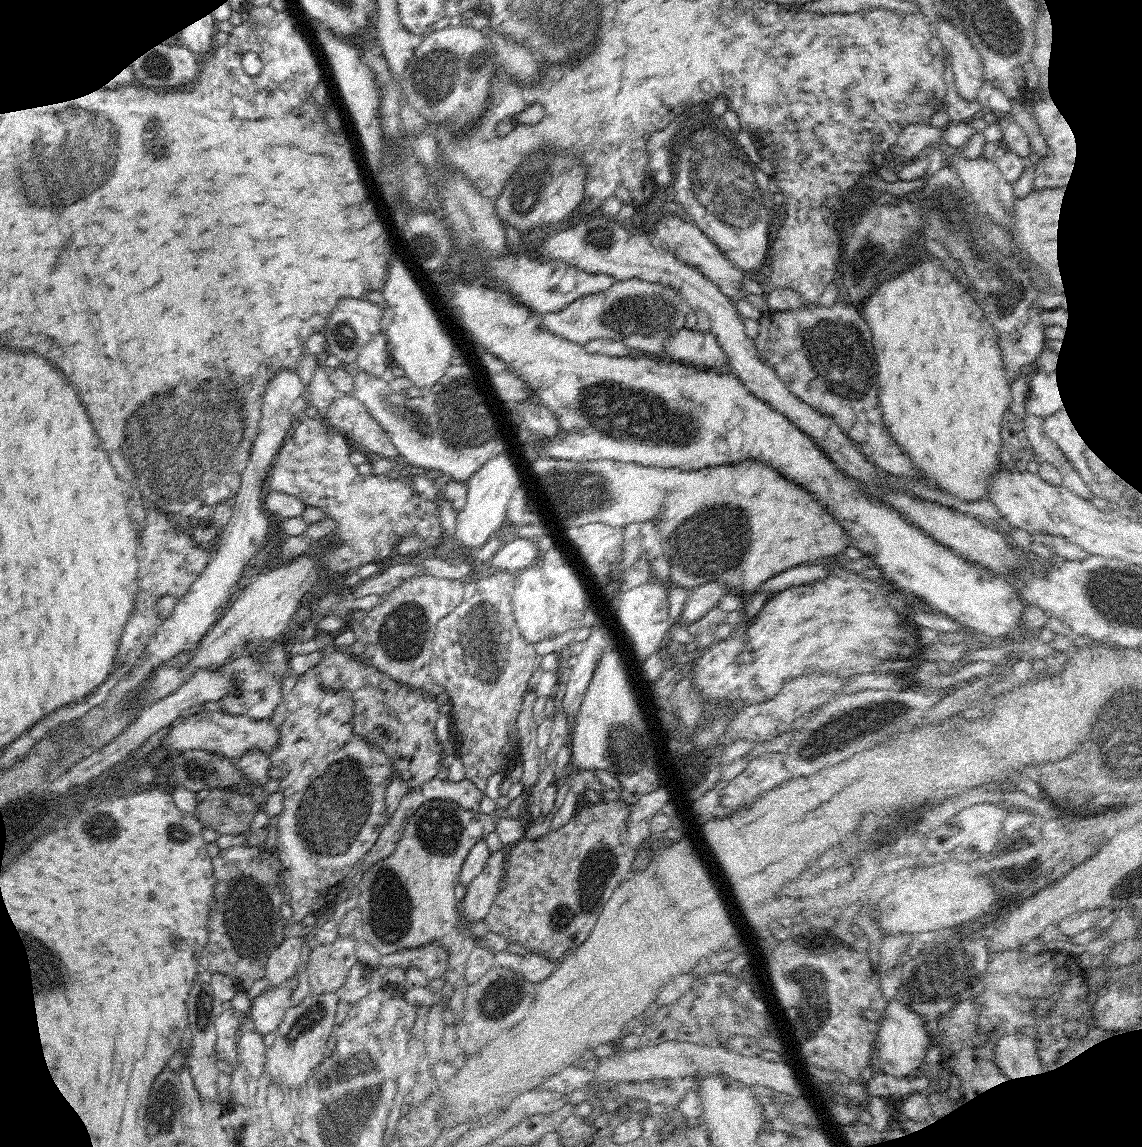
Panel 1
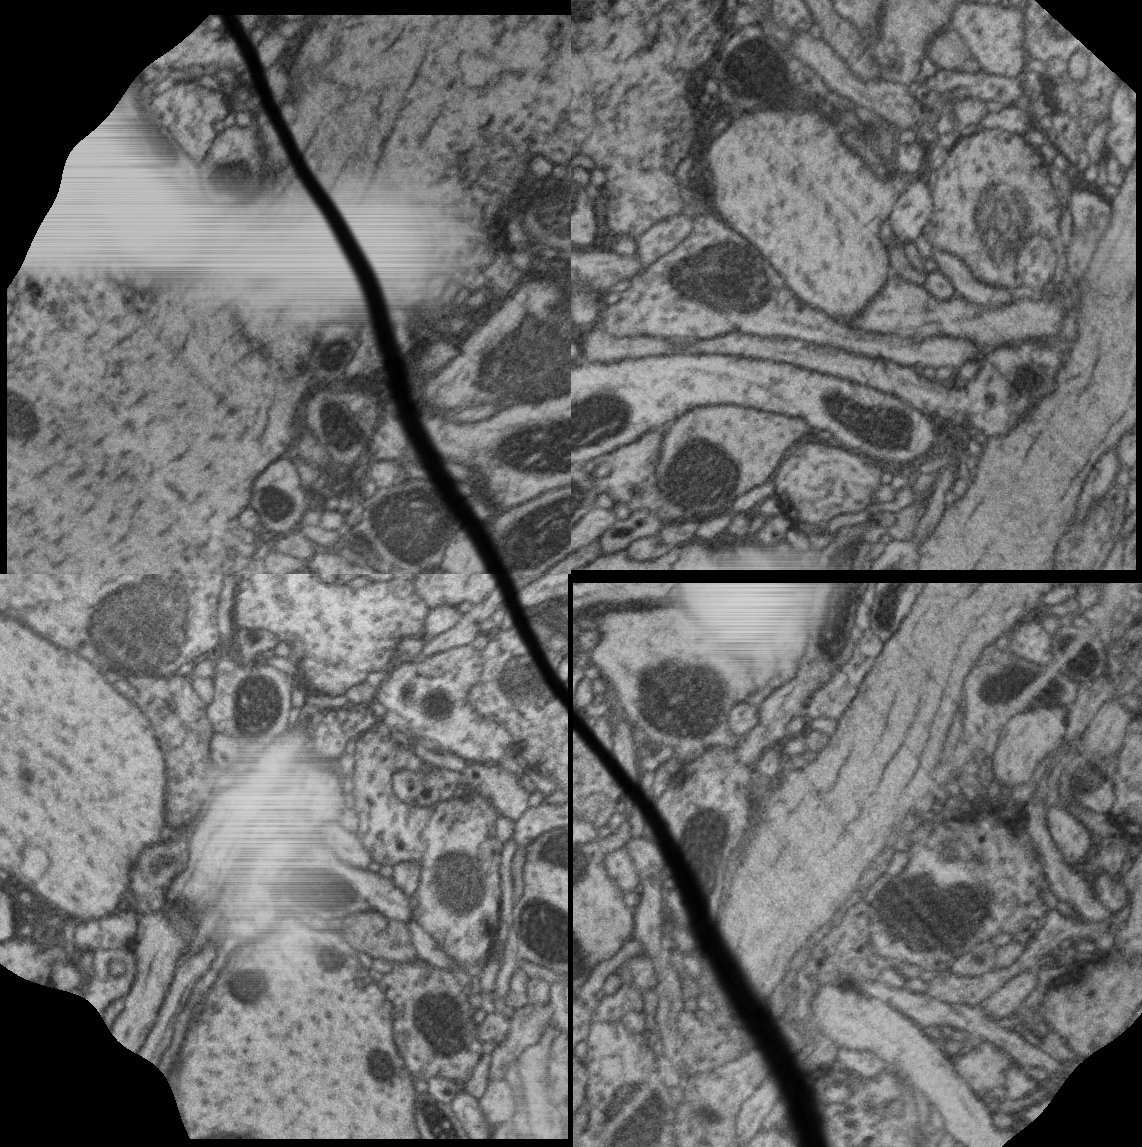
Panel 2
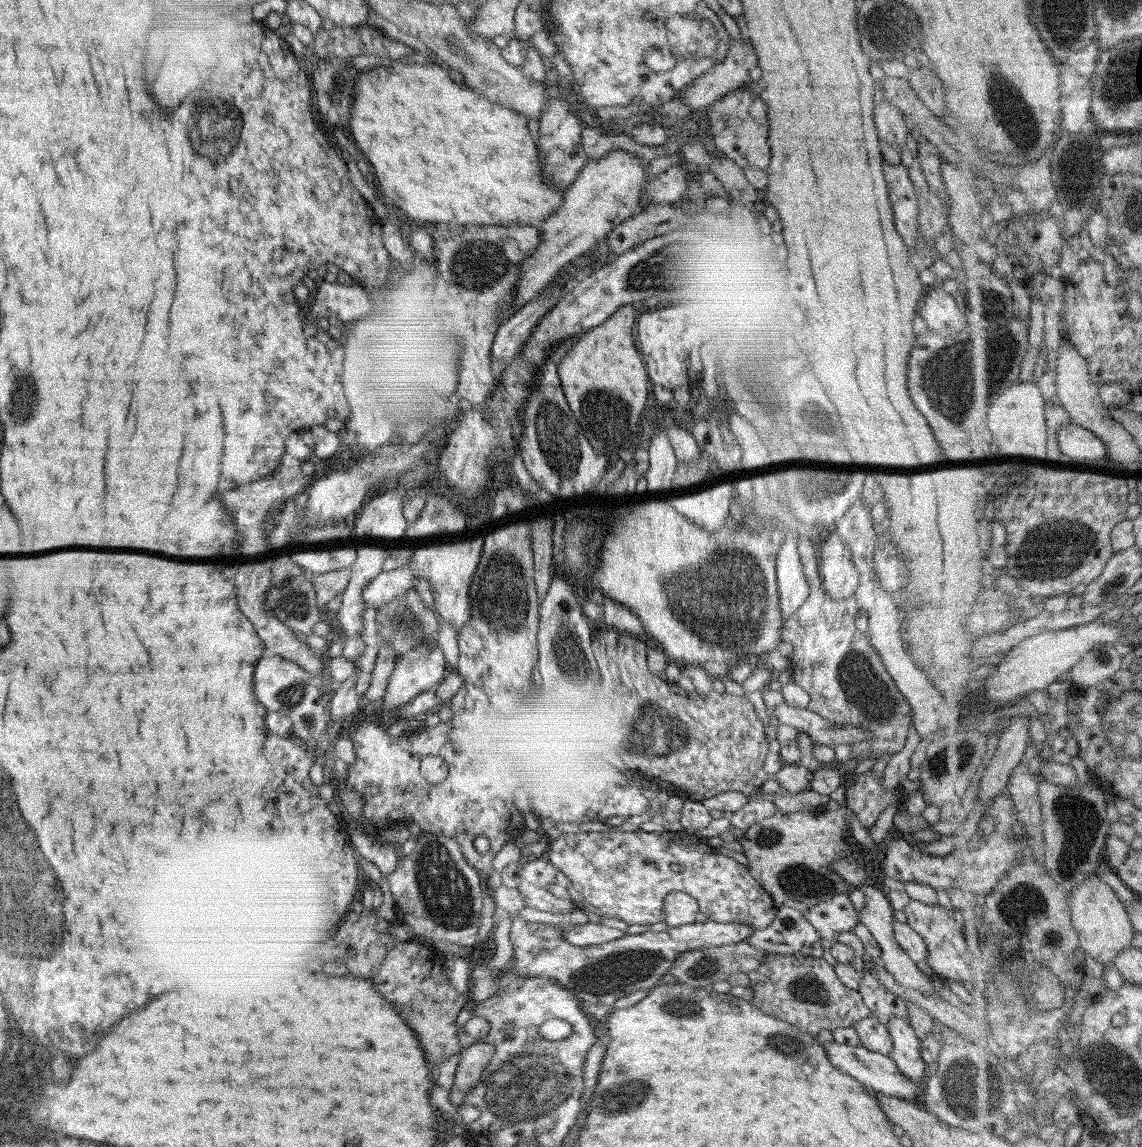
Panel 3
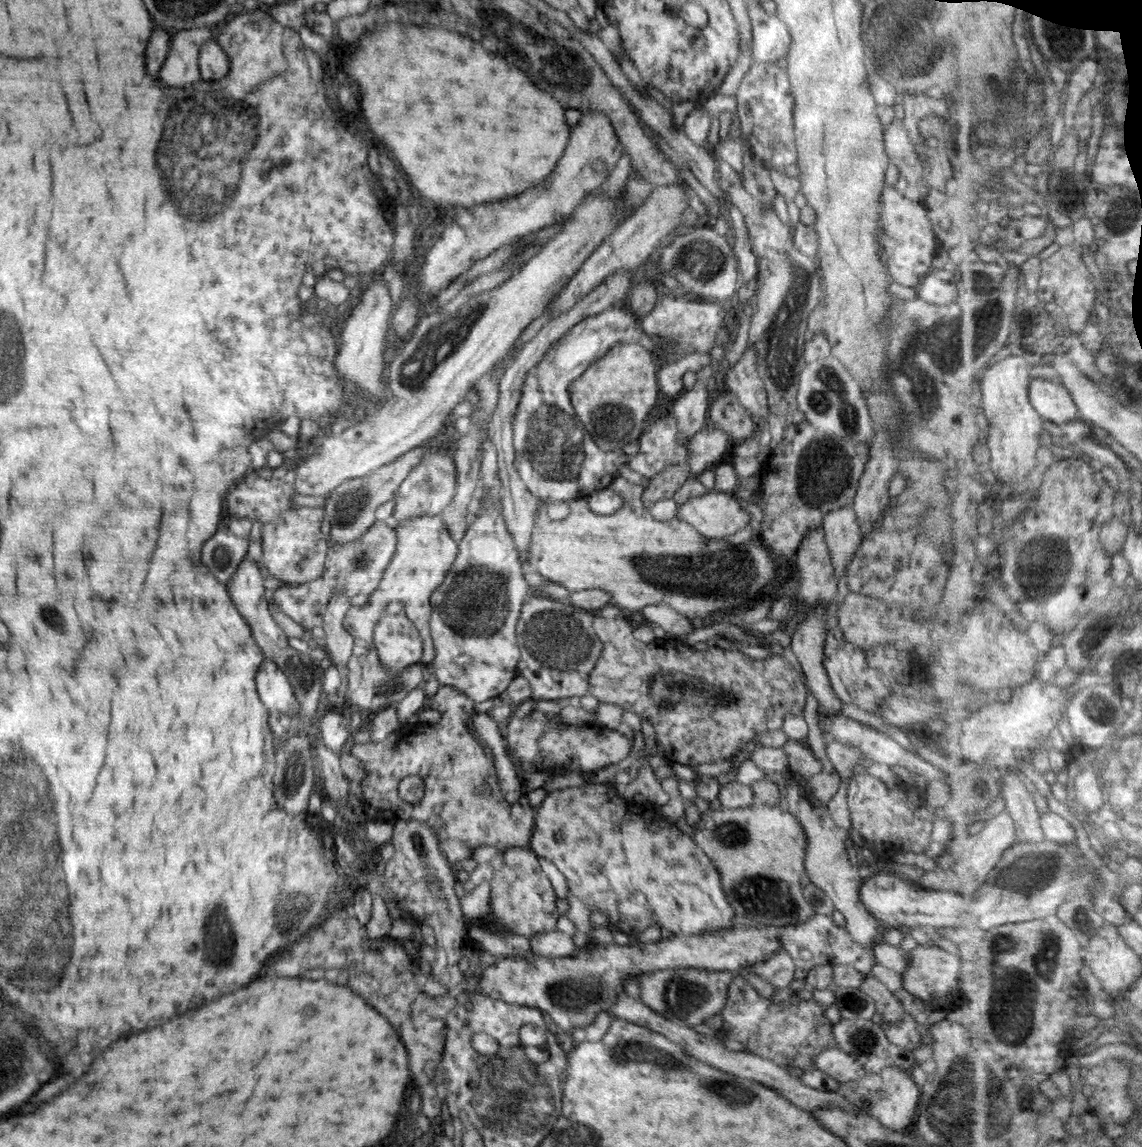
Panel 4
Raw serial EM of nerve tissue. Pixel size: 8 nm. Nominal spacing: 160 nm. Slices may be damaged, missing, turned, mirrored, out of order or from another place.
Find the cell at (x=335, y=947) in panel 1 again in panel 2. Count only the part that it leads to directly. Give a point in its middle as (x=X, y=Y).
(x=528, y=1023)

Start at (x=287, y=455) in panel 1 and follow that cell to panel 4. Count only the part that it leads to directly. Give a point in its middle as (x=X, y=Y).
(x=462, y=798)

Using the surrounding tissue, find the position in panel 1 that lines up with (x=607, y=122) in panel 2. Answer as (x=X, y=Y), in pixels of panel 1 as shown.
(x=798, y=162)

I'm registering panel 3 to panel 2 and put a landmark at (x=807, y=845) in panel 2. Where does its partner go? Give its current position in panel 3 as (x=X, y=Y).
(x=927, y=591)

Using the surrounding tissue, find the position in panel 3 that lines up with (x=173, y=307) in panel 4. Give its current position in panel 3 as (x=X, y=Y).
(x=197, y=328)

